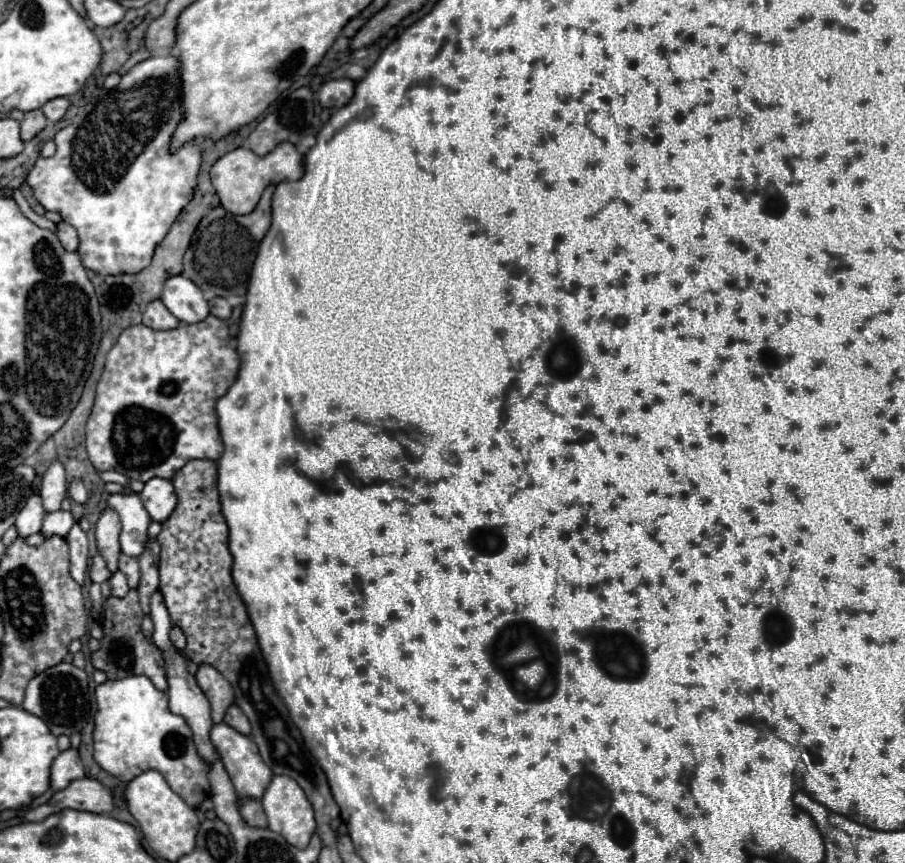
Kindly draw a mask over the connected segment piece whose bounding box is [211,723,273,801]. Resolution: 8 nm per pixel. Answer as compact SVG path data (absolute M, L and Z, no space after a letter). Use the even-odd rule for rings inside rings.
M217 723L211 729L211 741L213 741L213 745L217 747L217 751L221 755L221 761L223 761L223 765L225 765L225 769L227 769L233 785L235 785L235 791L239 795L239 801L243 801L247 797L261 799L261 795L263 795L265 787L269 785L273 773L261 761L261 755L257 753L257 745L253 743L253 739L237 733L237 729L233 729L233 727L225 725L225 723Z

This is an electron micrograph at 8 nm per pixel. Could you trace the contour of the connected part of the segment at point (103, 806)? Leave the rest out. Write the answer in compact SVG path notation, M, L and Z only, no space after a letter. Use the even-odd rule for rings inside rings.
M83 777L83 779L71 781L65 789L55 791L47 803L27 811L25 821L43 821L45 817L49 817L61 809L109 813L113 809L113 801L111 801L111 793L105 785L101 785L95 779Z

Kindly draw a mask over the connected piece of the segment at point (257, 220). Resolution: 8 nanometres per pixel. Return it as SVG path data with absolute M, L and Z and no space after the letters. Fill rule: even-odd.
M273 185L265 189L259 205L249 215L233 215L223 207L215 207L209 211L209 215L201 219L195 239L195 283L203 291L211 291L221 297L245 295L257 247L271 225L273 189L275 189Z

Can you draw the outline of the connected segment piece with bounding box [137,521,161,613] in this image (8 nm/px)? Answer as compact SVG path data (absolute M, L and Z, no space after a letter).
M151 523L149 527L149 537L151 541L147 543L147 549L139 557L139 567L141 567L141 583L137 587L139 591L139 603L143 613L149 613L149 599L159 587L159 545L155 537L161 531L161 523Z

